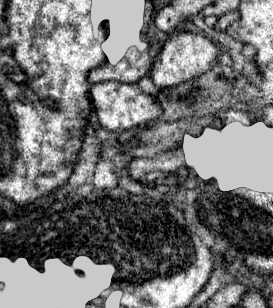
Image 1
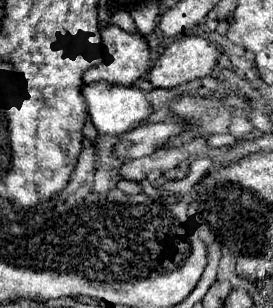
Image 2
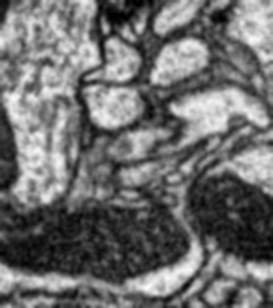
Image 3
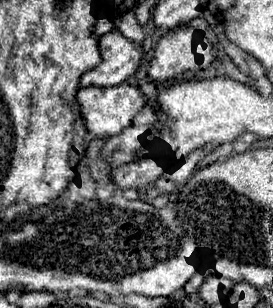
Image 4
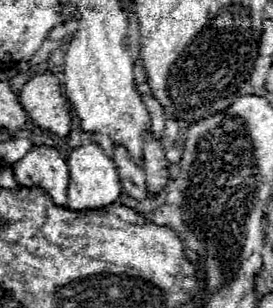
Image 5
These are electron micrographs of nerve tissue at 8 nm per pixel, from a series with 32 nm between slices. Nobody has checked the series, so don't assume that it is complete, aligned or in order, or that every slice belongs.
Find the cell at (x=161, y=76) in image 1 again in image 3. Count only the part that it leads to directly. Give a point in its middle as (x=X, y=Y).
(x=184, y=56)

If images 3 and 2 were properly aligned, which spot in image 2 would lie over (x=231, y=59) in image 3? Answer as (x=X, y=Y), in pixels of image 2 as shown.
(x=233, y=63)

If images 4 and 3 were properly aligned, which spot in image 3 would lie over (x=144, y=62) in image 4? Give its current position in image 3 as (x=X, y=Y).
(x=144, y=70)

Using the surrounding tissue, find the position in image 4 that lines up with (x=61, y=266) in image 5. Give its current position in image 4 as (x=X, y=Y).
(x=19, y=89)

